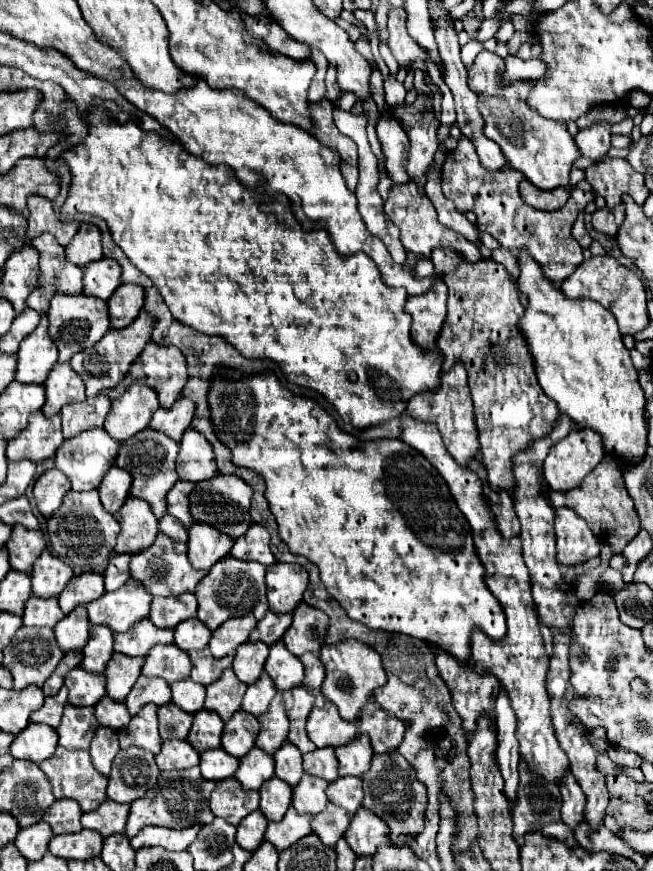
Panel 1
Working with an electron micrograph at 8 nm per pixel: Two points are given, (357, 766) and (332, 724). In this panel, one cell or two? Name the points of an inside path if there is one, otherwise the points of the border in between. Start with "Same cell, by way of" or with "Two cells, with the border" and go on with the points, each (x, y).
Two cells, with the border (335, 749), (339, 747), (344, 747), (344, 744), (347, 744), (350, 740), (353, 740), (353, 737), (356, 737), (360, 732)

